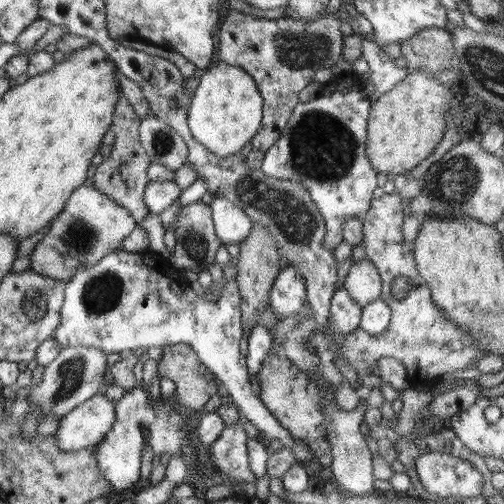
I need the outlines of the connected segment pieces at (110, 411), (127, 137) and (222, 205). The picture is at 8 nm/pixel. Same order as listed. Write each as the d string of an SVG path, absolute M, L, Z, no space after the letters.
M97 393L60 420L54 436L62 451L74 451L98 445L112 429L115 404Z
M122 91L119 92L110 130L114 132L115 142L110 156L106 160L97 160L93 166L91 175L94 187L100 193L110 197L118 206L123 206L132 215L132 218L140 224L145 216L150 213L144 203L146 185L151 181L147 170L151 165L150 157L140 142L139 126L140 119L134 113L132 105L125 99Z
M215 197L209 207L215 233L222 243L238 244L250 234L253 222L242 207L223 197Z

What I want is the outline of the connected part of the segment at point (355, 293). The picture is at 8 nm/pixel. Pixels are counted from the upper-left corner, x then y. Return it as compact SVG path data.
M365 257L355 262L349 269L343 287L356 304L365 307L381 296L381 276L372 261Z

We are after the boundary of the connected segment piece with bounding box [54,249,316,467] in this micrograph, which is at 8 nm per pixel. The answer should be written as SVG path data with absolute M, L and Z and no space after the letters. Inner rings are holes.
M124 249L105 254L100 262L78 269L66 282L64 302L61 308L60 324L56 327L54 338L61 348L71 346L89 346L100 349L105 355L132 353L137 348L150 346L188 344L197 352L199 361L218 378L238 406L241 415L246 417L264 437L279 440L283 446L290 448L296 460L305 467L311 466L316 459L314 451L308 446L301 446L294 436L290 435L266 409L266 406L255 396L250 385L247 362L240 352L241 294L235 278L222 286L221 296L217 301L204 301L191 287L190 282L174 267L149 250L144 252L126 252Z

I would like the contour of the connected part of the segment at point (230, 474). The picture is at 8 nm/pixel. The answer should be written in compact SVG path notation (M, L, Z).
M241 420L234 425L224 428L222 434L210 448L210 460L224 478L225 484L256 483L256 478L249 468L248 447L246 442L250 440L242 426Z

